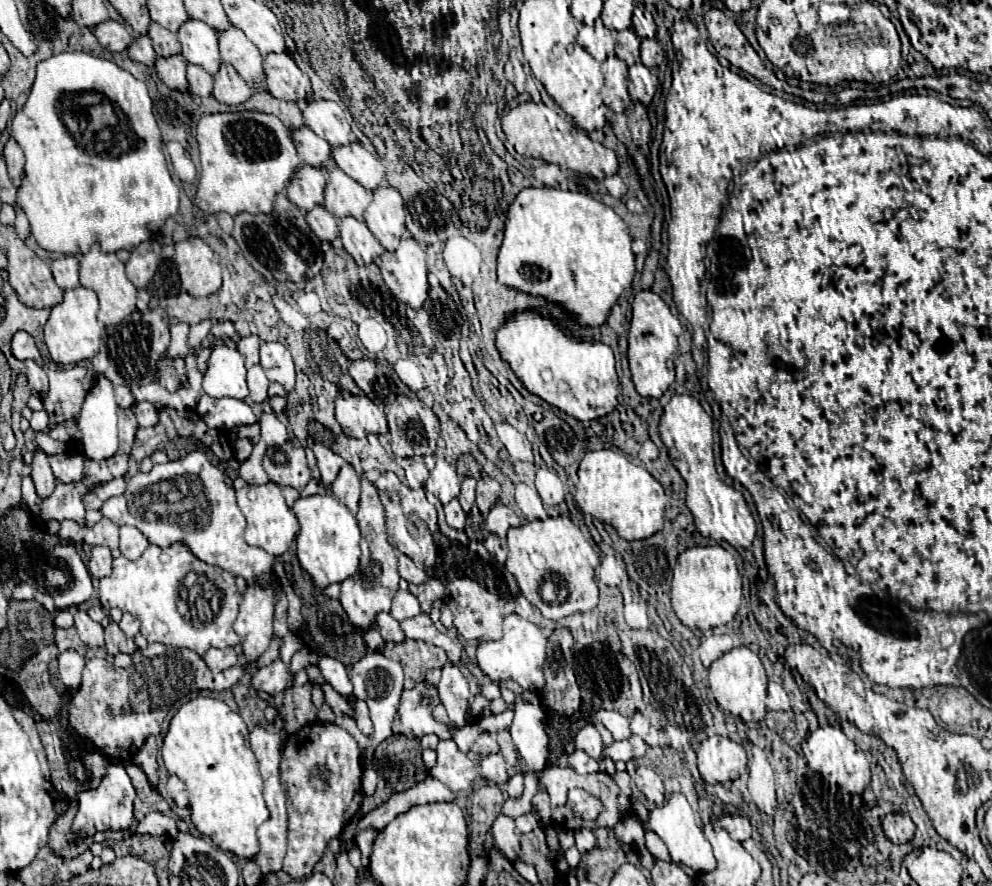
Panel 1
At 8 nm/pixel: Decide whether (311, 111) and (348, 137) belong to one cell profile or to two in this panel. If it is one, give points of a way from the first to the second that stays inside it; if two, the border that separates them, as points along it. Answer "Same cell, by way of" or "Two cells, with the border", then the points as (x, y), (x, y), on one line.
Same cell, by way of (330, 122)

